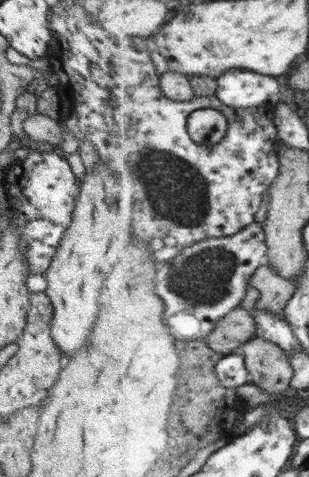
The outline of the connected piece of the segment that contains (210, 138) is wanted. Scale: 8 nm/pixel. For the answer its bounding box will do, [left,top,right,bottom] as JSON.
[189,109,229,145]

